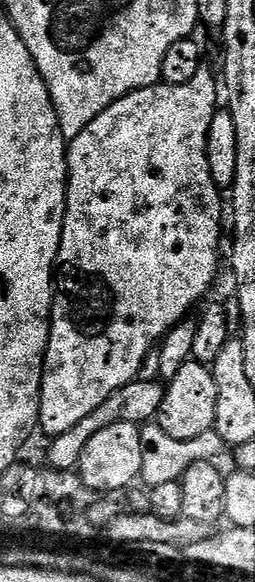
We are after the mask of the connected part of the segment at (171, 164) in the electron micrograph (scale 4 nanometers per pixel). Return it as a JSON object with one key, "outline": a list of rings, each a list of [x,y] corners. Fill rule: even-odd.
{"outline":[[[201,69],[198,77],[194,77],[194,81],[190,81],[186,85],[170,85],[161,82],[155,87],[143,87],[137,91],[132,91],[128,95],[122,96],[116,102],[110,104],[103,113],[93,121],[77,139],[71,140],[68,149],[68,204],[66,205],[66,217],[64,218],[64,232],[62,233],[62,241],[60,242],[60,258],[58,260],[58,278],[54,283],[54,302],[52,305],[52,332],[48,338],[48,353],[44,356],[44,380],[42,381],[42,389],[40,390],[40,422],[39,430],[45,431],[48,437],[55,437],[66,433],[70,429],[74,429],[74,425],[78,425],[90,413],[94,413],[94,409],[98,409],[106,402],[114,393],[118,393],[127,383],[137,382],[140,370],[144,367],[144,362],[148,359],[148,354],[152,351],[152,346],[159,344],[165,338],[171,328],[178,326],[187,320],[192,314],[192,306],[207,293],[212,287],[212,282],[216,279],[216,270],[220,267],[220,234],[224,231],[224,207],[226,211],[226,199],[222,191],[217,187],[215,179],[212,176],[210,161],[208,160],[208,139],[210,137],[211,123],[218,110],[216,104],[216,79],[208,72],[208,69]]]}

